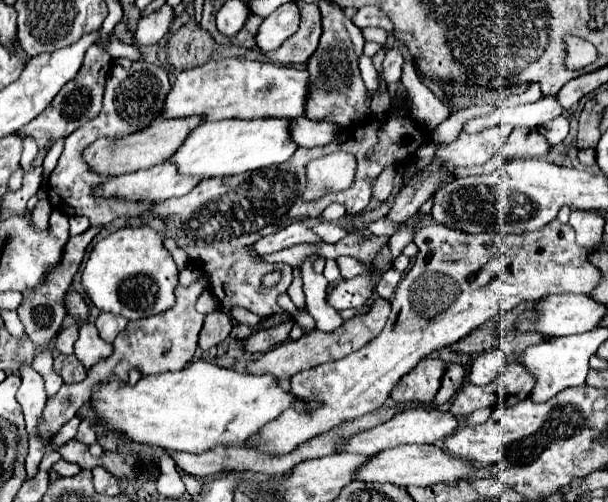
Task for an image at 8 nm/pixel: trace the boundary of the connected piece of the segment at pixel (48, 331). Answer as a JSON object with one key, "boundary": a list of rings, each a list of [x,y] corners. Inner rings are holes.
{"boundary":[[[93,225],[89,227],[85,233],[81,235],[75,235],[75,237],[69,237],[67,245],[65,245],[65,251],[63,251],[63,261],[57,263],[53,269],[49,269],[47,273],[47,281],[43,281],[37,289],[26,290],[23,292],[23,303],[19,305],[19,319],[21,323],[25,325],[25,331],[29,335],[29,339],[35,343],[35,359],[33,359],[33,369],[37,373],[41,373],[41,377],[45,379],[45,391],[47,391],[47,397],[51,399],[63,385],[63,379],[59,375],[53,373],[51,365],[53,365],[53,353],[51,353],[51,343],[55,339],[55,335],[59,333],[61,325],[63,325],[63,319],[65,319],[65,313],[63,313],[63,293],[67,291],[67,287],[71,285],[73,281],[73,275],[77,273],[79,269],[79,263],[83,259],[83,253],[87,249],[87,245],[93,241],[93,237],[101,231],[101,225]]]}

